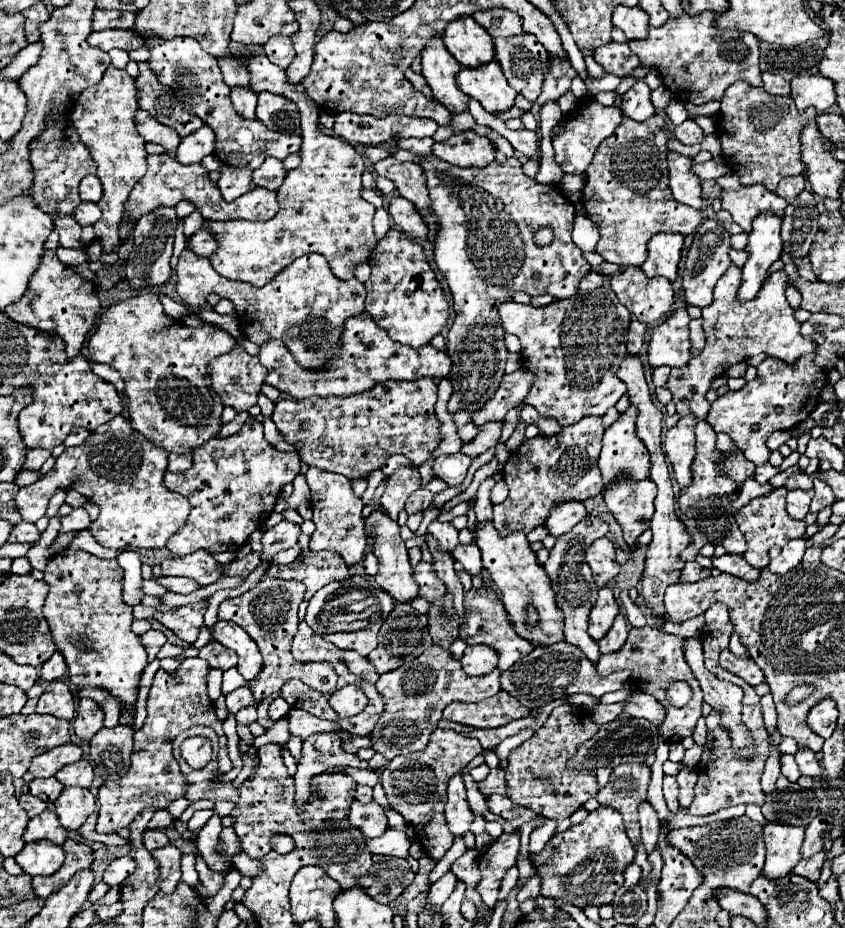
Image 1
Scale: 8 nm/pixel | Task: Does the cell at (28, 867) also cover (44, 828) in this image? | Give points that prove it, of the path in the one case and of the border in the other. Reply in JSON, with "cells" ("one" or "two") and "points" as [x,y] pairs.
{"cells":"two","points":[[25,843],[34,843],[39,842],[40,840],[49,840],[50,842],[57,844],[58,846],[62,846]]}

